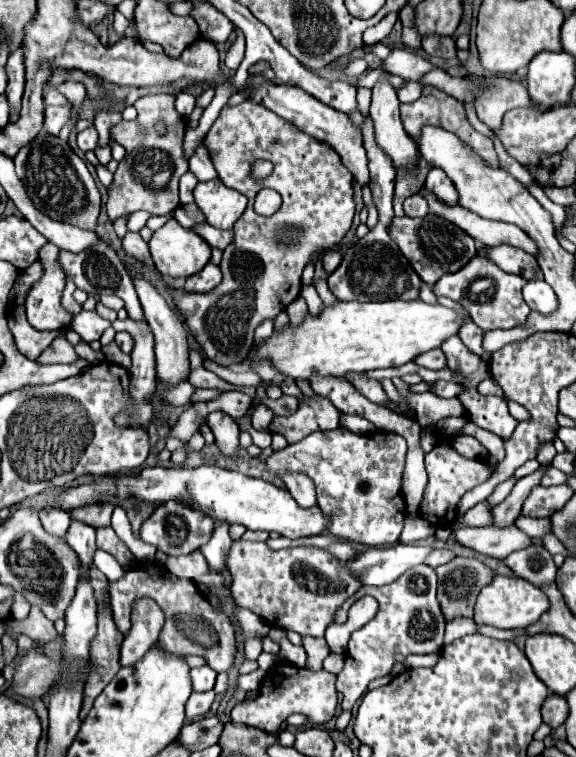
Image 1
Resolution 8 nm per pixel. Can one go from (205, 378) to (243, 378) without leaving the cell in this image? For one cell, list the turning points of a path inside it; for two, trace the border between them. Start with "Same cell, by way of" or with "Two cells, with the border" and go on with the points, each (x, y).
Two cells, with the border (204, 360), (203, 368), (213, 372), (213, 374), (217, 374), (219, 378), (234, 385), (256, 387)

